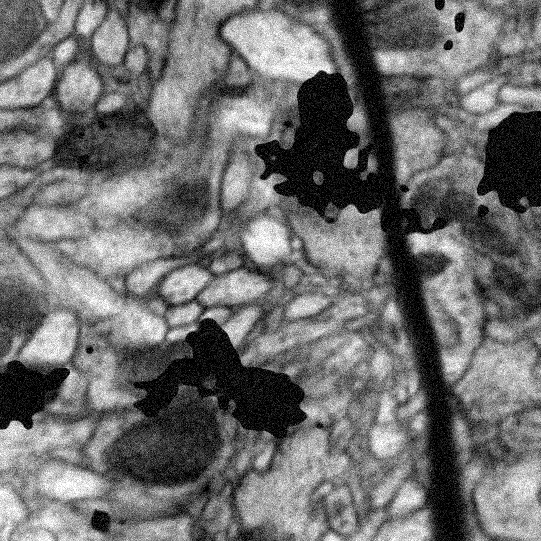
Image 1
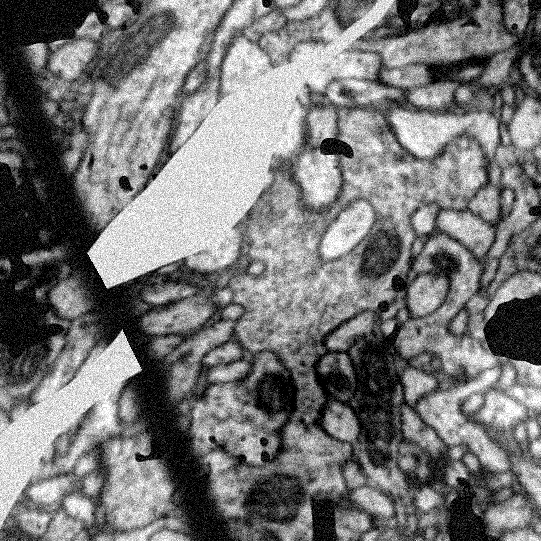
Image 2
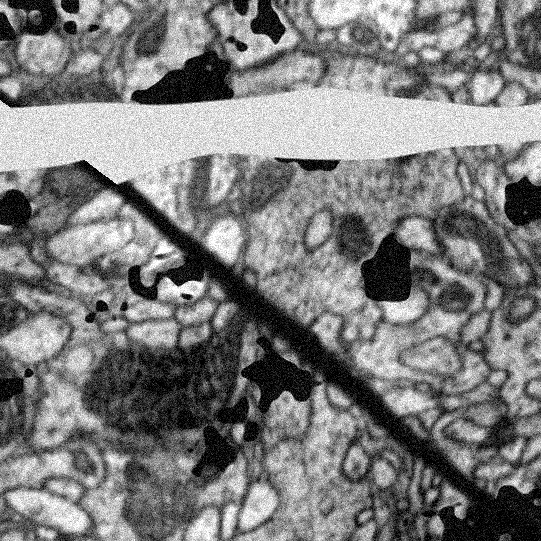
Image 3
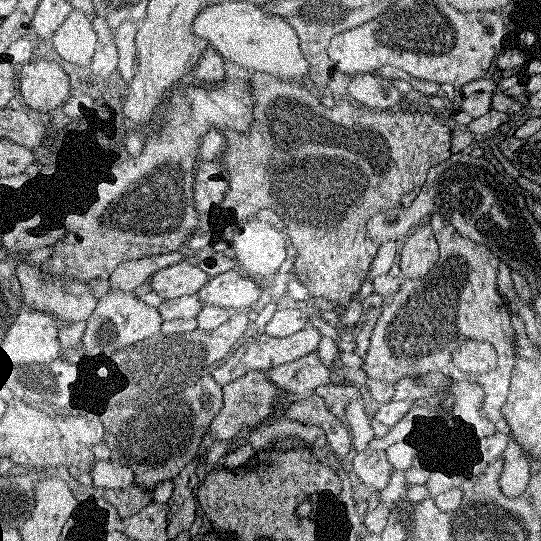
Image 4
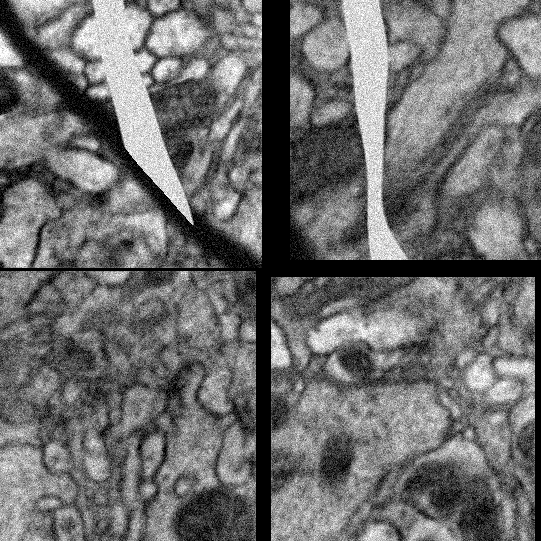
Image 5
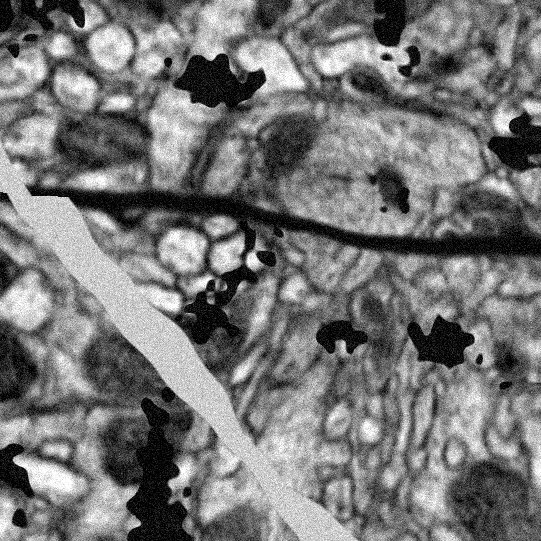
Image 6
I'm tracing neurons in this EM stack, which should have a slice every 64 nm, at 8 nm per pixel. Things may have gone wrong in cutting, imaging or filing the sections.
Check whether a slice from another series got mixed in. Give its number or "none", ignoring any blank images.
none

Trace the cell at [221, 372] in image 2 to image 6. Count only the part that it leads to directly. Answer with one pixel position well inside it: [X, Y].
[315, 303]

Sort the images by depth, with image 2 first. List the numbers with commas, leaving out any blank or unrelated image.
2, 3, 6, 5, 1, 4

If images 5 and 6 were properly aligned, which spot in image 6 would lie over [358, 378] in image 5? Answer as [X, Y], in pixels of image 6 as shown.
[378, 102]

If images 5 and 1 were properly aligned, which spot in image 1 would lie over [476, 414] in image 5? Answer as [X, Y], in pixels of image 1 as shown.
[476, 134]

